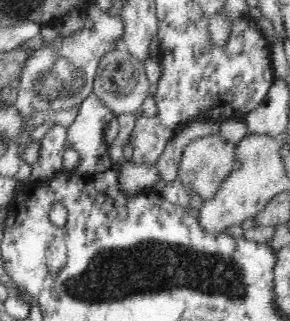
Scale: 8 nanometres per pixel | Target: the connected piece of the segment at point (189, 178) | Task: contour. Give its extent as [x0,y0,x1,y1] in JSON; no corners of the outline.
[177,134,236,202]

